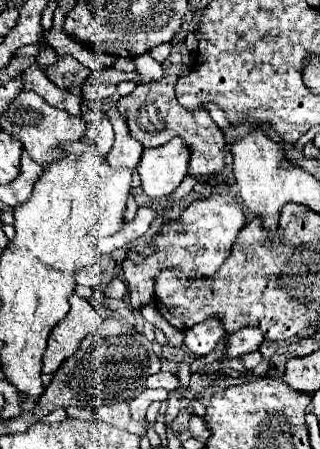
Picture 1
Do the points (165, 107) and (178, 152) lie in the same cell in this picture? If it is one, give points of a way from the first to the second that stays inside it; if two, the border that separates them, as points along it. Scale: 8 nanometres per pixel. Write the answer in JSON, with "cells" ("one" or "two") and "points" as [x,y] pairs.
{"cells":"two","points":[[145,148],[165,145],[175,138],[183,139],[186,147],[190,150],[187,174]]}

